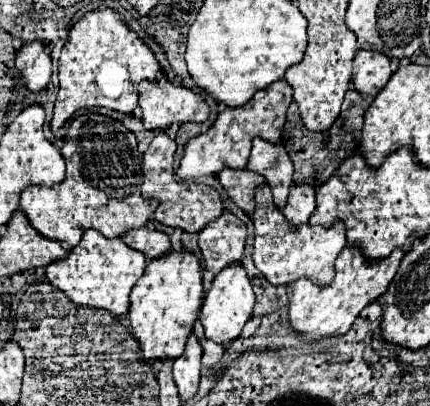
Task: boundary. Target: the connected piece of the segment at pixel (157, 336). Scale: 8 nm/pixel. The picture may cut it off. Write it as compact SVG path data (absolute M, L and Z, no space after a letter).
M171 251L161 259L149 261L143 277L131 291L131 335L141 347L141 359L145 363L159 359L177 359L199 319L201 309L201 267L199 259L189 251Z

